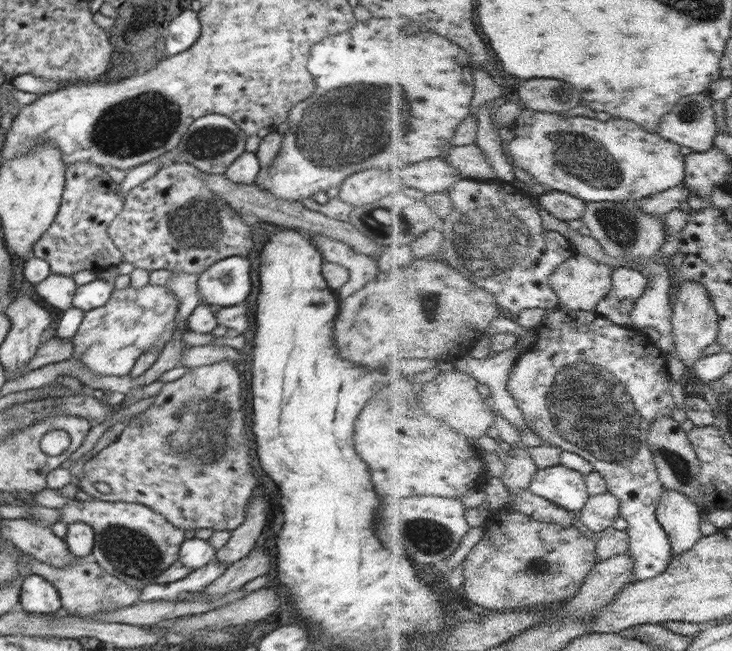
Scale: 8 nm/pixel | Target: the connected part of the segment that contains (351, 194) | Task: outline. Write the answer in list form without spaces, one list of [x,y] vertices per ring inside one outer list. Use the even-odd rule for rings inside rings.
[[[368,168],[351,174],[339,187],[339,198],[353,207],[372,204],[388,193],[404,192],[408,183],[402,178],[395,178],[388,170]]]

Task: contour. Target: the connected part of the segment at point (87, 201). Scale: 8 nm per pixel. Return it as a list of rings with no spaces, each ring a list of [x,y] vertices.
[[[91,162],[69,164],[65,169],[62,202],[52,224],[33,244],[31,256],[45,260],[54,274],[74,276],[82,270],[96,273],[123,261],[122,253],[109,237],[109,224],[116,218],[125,203],[125,195],[112,181],[108,168]]]

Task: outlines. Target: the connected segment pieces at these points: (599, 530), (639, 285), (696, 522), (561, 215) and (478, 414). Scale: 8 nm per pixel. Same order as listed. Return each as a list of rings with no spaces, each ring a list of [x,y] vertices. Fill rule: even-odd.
[[[608,490],[604,494],[591,496],[588,505],[579,513],[583,524],[595,534],[600,535],[616,525],[620,510],[622,510],[620,498]]]
[[[616,267],[612,293],[597,306],[600,316],[607,317],[616,324],[632,327],[631,312],[641,301],[651,279],[634,268]]]
[[[667,490],[662,498],[657,514],[662,526],[669,533],[670,539],[673,540],[673,558],[690,552],[698,544],[698,541],[704,537],[704,534],[702,534],[702,522],[705,520],[705,516],[702,511],[703,509],[700,509],[698,504],[690,500],[686,494],[678,492],[678,490]]]
[[[548,190],[540,196],[540,204],[560,220],[582,220],[587,213],[589,201],[558,190]]]
[[[458,368],[452,371],[431,372],[425,389],[418,392],[420,405],[429,415],[446,421],[448,425],[462,432],[468,438],[482,438],[494,427],[497,409],[484,400],[480,392],[480,381],[469,372]]]

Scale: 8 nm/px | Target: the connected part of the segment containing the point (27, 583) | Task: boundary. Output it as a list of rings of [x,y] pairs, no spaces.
[[[31,574],[23,580],[19,601],[26,612],[40,615],[57,612],[62,607],[57,588],[37,574]]]

